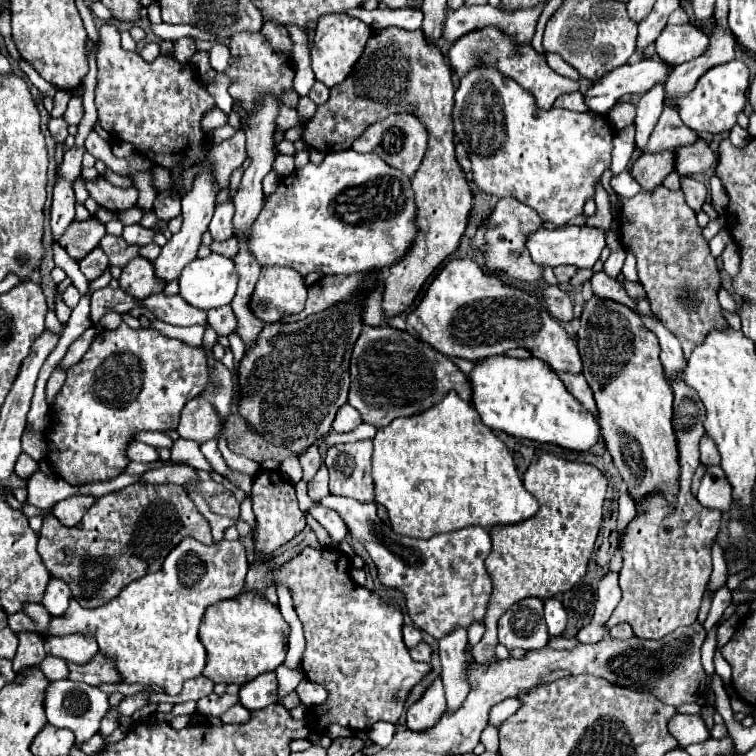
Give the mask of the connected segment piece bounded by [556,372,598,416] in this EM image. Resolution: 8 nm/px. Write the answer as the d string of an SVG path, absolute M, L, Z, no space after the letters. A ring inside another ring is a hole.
M556 372L556 374L564 382L564 386L568 388L568 392L580 400L580 404L598 416L596 404L594 404L592 392L590 392L590 386L586 384L584 376L582 374L572 374L572 372Z

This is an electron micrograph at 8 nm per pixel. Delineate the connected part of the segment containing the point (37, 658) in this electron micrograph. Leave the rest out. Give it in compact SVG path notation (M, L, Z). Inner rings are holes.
M20 632L18 640L20 640L20 646L12 660L12 668L16 674L20 674L26 666L40 664L46 658L44 638L40 638L36 632Z

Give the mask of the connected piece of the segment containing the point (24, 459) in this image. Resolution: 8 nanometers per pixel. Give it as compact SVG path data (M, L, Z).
M22 452L22 456L18 458L18 464L16 464L14 474L16 474L18 478L28 478L30 474L34 474L34 472L38 472L38 470L40 470L38 462L36 462L36 460L32 460L28 454L24 454L24 452Z

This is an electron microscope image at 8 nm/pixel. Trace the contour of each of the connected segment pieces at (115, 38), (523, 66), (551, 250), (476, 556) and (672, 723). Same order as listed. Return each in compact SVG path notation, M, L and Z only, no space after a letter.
M104 24L100 28L100 48L98 48L98 84L96 84L96 110L102 128L116 140L130 142L138 154L146 156L158 166L174 170L180 166L180 178L184 186L184 194L192 190L194 178L202 170L202 162L210 162L210 174L214 176L214 184L222 190L228 186L230 174L242 166L246 160L246 136L243 130L238 130L238 136L232 136L231 141L224 140L220 144L206 138L200 122L202 116L216 108L214 98L208 90L198 82L198 74L190 64L180 64L174 56L158 56L154 62L144 62L138 52L126 52L120 46L120 32L112 24Z
M488 26L484 30L476 30L470 32L466 36L462 36L460 40L456 40L450 48L450 64L456 68L458 76L462 72L466 72L466 68L474 68L474 64L494 64L504 76L510 76L512 80L516 80L524 90L528 90L534 100L536 106L540 110L550 110L554 100L560 94L566 94L572 90L572 84L568 78L556 74L544 60L544 54L534 52L532 46L514 46L514 42L510 42L502 32L498 32L498 28Z
M540 226L538 232L532 232L526 238L526 248L534 264L544 264L544 266L562 266L562 264L572 264L576 268L592 268L594 262L600 258L602 248L606 246L604 230L600 228L590 228L590 226L564 226L564 228L544 228Z
M328 494L326 498L320 500L320 506L336 510L342 516L342 520L346 522L348 532L364 544L364 548L368 550L368 554L376 566L378 582L384 586L384 590L398 590L404 594L408 616L412 618L412 624L418 630L424 630L432 638L440 640L444 636L452 634L458 626L468 630L474 622L484 622L486 608L488 608L490 596L492 596L492 580L484 568L484 560L492 548L490 534L486 528L464 528L458 532L432 536L430 540L416 540L416 538L404 538L404 536L398 536L396 532L392 532L392 528L386 526L376 516L376 502L358 504L356 500Z
M676 714L668 720L670 734L680 742L680 746L704 742L708 738L708 730L698 714Z

